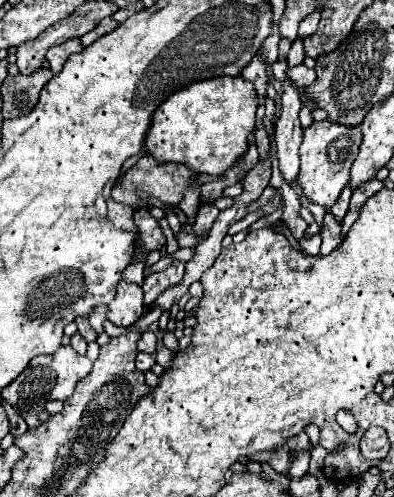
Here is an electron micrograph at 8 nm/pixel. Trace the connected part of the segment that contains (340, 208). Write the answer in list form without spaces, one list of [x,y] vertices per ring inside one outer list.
[[[346,186],[344,190],[342,190],[342,194],[340,194],[340,198],[336,200],[336,204],[334,204],[334,208],[330,208],[328,212],[340,222],[344,216],[346,216],[346,212],[348,212],[348,202],[350,202],[350,196],[352,196],[352,190]]]

